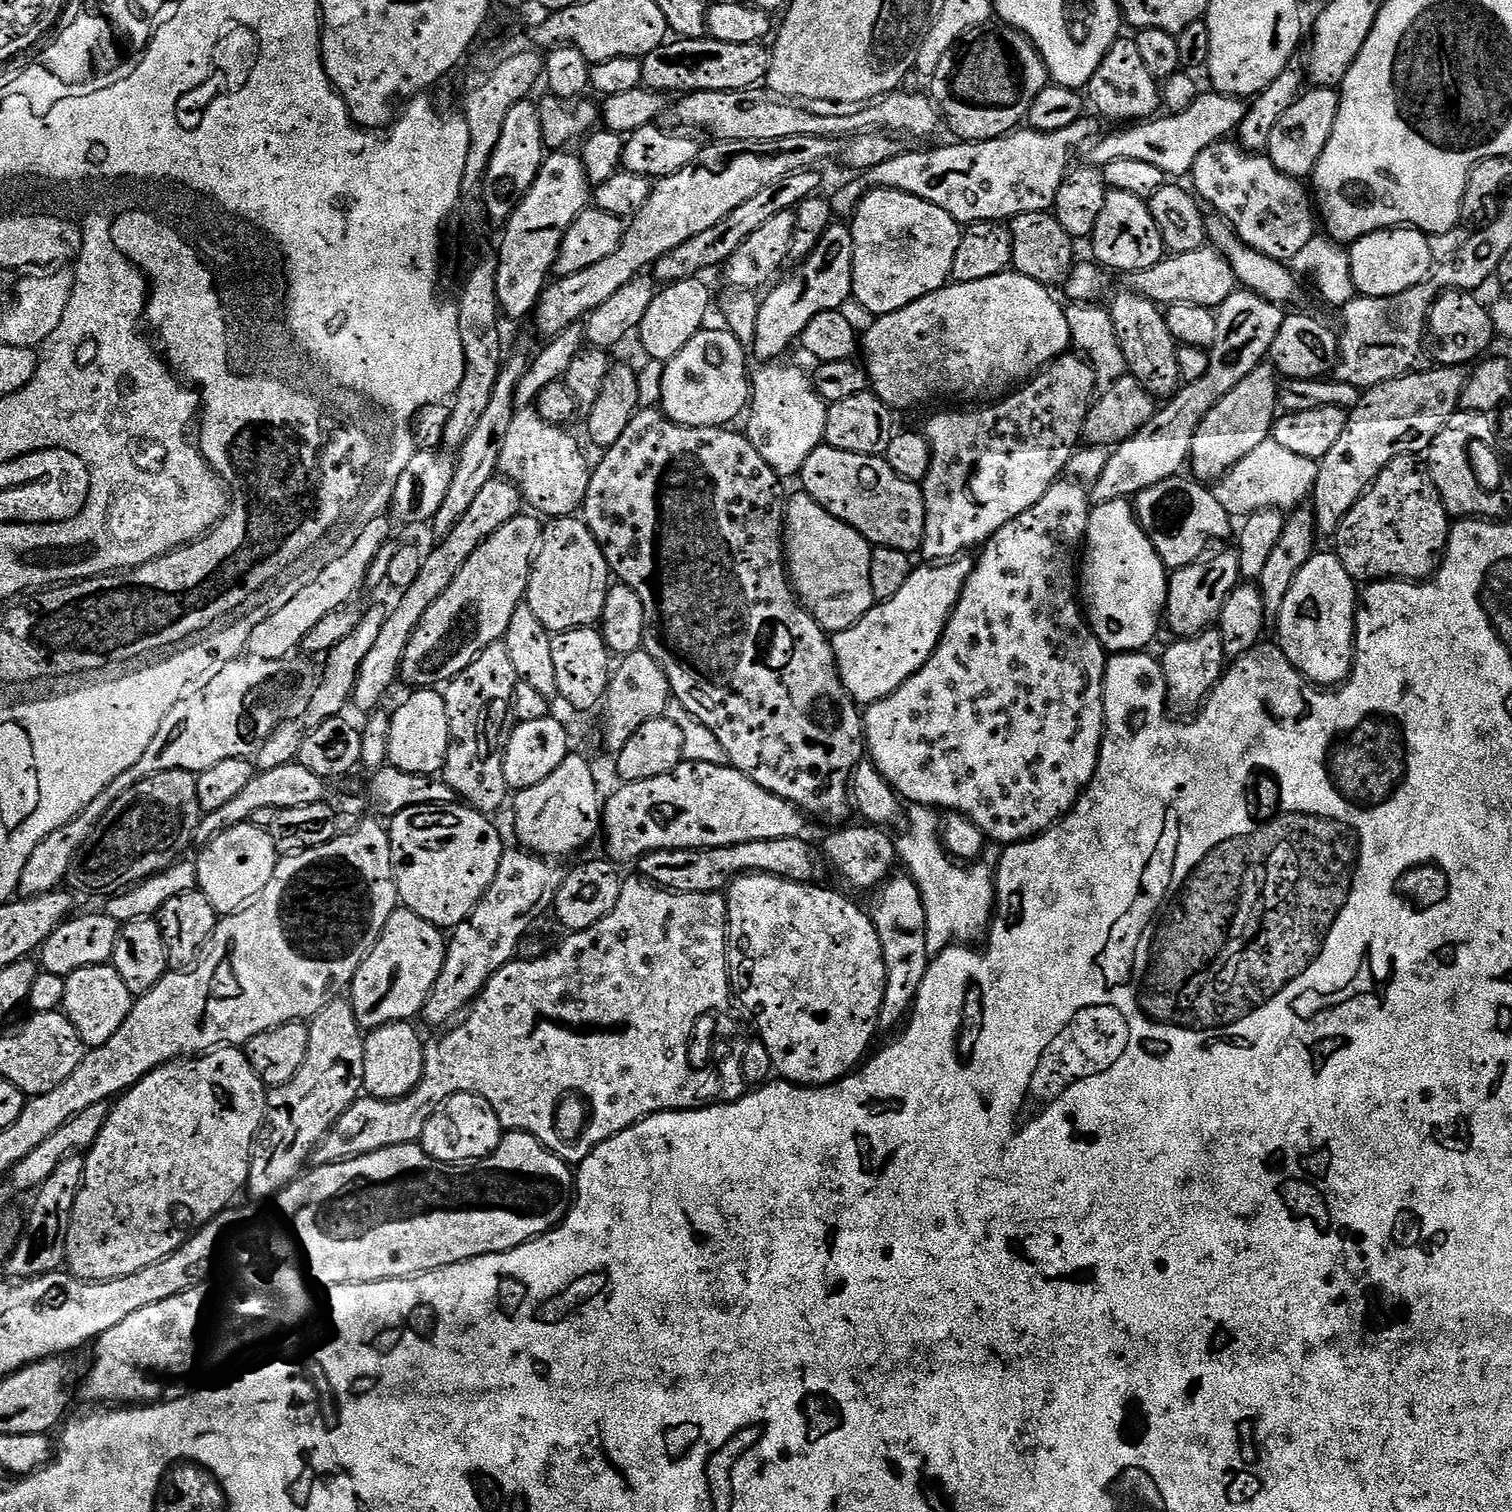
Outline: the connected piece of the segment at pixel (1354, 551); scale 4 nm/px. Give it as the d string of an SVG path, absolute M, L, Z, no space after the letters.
M1415 455L1399 456L1378 474L1378 478L1362 499L1342 518L1342 526L1334 537L1334 551L1346 566L1346 574L1357 582L1378 580L1406 580L1423 582L1432 579L1444 561L1444 551L1448 545L1450 517L1442 506L1442 498L1430 478L1427 467L1420 464Z

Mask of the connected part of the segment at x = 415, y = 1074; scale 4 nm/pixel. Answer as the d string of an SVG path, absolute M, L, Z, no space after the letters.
M408 1022L373 1028L364 1038L364 1092L375 1100L397 1100L420 1084L425 1041Z

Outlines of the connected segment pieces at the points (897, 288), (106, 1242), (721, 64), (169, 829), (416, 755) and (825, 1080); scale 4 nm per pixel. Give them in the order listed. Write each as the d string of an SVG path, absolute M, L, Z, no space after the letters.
M873 188L860 199L860 205L851 217L850 227L854 238L852 296L877 317L902 310L910 306L910 302L949 283L954 258L958 254L962 228L954 218L950 218L950 214L946 214L946 210L905 192Z
M221 1046L211 1052L205 1052L199 1056L181 1058L179 1060L172 1061L170 1064L162 1064L159 1068L153 1070L153 1072L146 1074L143 1078L141 1078L134 1087L128 1089L127 1092L123 1093L123 1095L121 1095L119 1099L111 1105L108 1117L102 1126L102 1130L98 1134L98 1138L94 1141L91 1148L87 1149L86 1159L84 1162L84 1184L80 1187L78 1202L74 1202L72 1221L70 1222L70 1234L66 1238L67 1271L71 1272L72 1275L77 1276L80 1280L113 1280L114 1278L122 1278L126 1274L138 1274L138 1270L142 1270L146 1266L154 1266L154 1262L158 1262L162 1258L166 1258L170 1254L174 1254L174 1250L181 1248L185 1242L191 1238L192 1234L202 1227L203 1224L208 1224L216 1217L217 1214L219 1214L219 1212L222 1212L225 1208L229 1207L229 1205L235 1201L232 1199L234 1199L240 1191L242 1193L245 1191L248 1182L248 1171L252 1165L252 1148L257 1142L258 1133L261 1129L263 1129L267 1111L268 1092L266 1091L266 1086L258 1078L258 1074L254 1070L254 1066L250 1066L246 1053L236 1046Z
M676 38L671 42L659 44L640 60L642 66L640 83L651 92L687 94L706 90L719 92L746 90L763 85L768 79L772 53L763 43L718 42L711 38L703 40Z
M166 770L138 782L134 790L126 790L106 810L102 822L98 822L94 834L90 834L72 863L71 883L88 892L115 894L177 863L179 852L193 847L200 825L202 813L196 778L195 772Z
M422 688L408 695L412 696L406 697L401 702L400 709L392 712L387 763L393 768L410 774L435 776L443 773L450 738L450 726L446 718L446 702L443 695L430 688Z
M745 874L733 880L726 889L728 901L728 979L732 991L744 1003L748 1012L756 1015L756 1028L760 1031L760 1040L776 1067L776 1076L790 1084L801 1086L823 1086L835 1084L849 1075L869 1055L872 1035L880 1024L880 1008L884 1005L886 990L886 962L882 958L882 942L878 942L878 930L872 925L871 915L864 912L852 900L847 900L840 892L832 888L820 888L819 883L799 884L793 880L784 880L781 876L763 874Z

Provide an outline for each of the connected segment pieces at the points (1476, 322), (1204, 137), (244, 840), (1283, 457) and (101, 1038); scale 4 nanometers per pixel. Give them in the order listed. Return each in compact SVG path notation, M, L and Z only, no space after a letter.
M1449 290L1441 292L1440 297L1428 315L1427 331L1430 340L1436 343L1435 363L1440 366L1468 366L1479 361L1484 352L1492 344L1492 336L1497 335L1496 328L1492 325L1492 313L1479 300L1479 295L1471 292L1458 292Z
M1215 90L1201 91L1199 96L1186 110L1176 115L1160 114L1150 120L1124 126L1121 132L1101 135L1091 145L1087 163L1092 166L1103 166L1114 162L1114 158L1130 158L1137 162L1150 162L1158 166L1165 177L1187 177L1191 173L1194 162L1198 162L1198 154L1210 146L1227 141L1228 136L1239 129L1242 118L1248 113L1248 104L1241 97L1227 96Z
M251 822L239 824L218 834L199 851L200 856L195 857L198 891L210 898L210 906L214 906L214 910L221 917L239 912L260 896L273 877L278 861L271 831L254 826Z
M1270 438L1246 454L1246 458L1235 464L1222 479L1215 481L1214 491L1229 516L1247 518L1267 508L1295 510L1301 507L1311 497L1317 478L1317 461L1302 458L1302 454L1293 454Z
M108 964L79 968L71 972L64 981L62 1011L88 1048L97 1048L102 1046L102 1042L110 1042L110 1038L118 1034L122 1022L126 1022L133 1003L132 991L128 989L126 982L122 982L116 969Z

